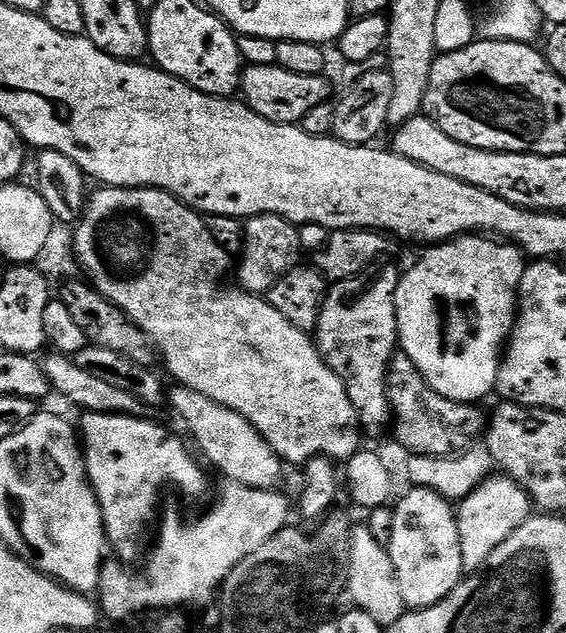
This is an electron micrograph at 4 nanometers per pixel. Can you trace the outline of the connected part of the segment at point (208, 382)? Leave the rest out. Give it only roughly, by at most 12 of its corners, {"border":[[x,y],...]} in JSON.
{"border":[[164,190],[91,191],[79,269],[175,381],[285,464],[344,464],[356,409],[315,341],[223,290]]}

